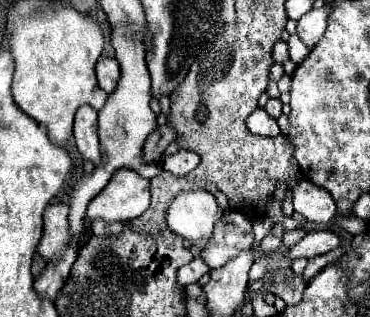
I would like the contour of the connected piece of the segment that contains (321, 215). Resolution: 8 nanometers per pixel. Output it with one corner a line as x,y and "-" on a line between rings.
302,179
294,191
294,211
312,223
328,225
336,217
336,203
326,189

